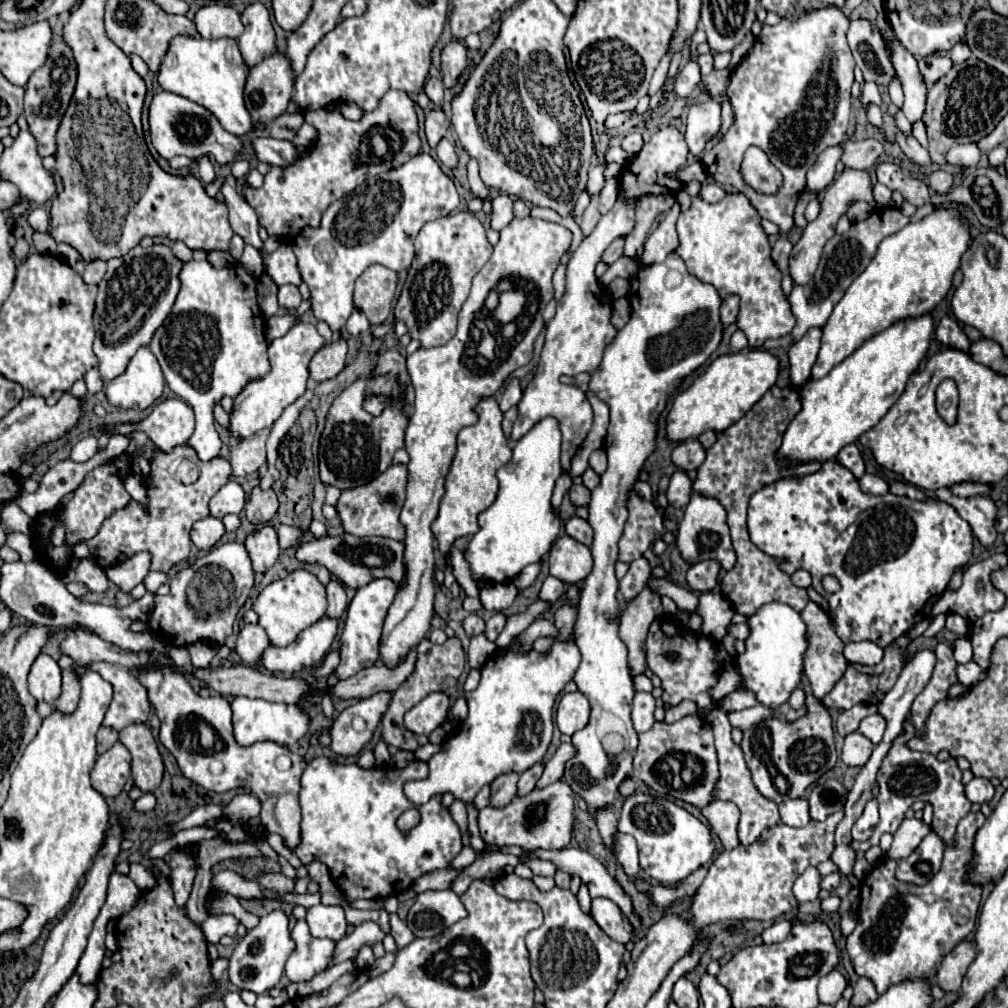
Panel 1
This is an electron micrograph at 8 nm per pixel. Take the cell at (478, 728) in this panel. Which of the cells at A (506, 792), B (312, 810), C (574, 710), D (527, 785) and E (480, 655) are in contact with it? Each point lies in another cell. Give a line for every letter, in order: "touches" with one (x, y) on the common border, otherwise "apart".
A: touches (504, 773)
B: touches (415, 780)
C: touches (555, 708)
D: touches (530, 767)
E: touches (487, 660)

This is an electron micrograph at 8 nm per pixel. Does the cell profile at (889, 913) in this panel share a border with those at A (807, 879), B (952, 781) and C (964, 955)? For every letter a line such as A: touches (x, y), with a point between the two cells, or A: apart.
A: apart
B: touches (956, 827)
C: touches (943, 958)

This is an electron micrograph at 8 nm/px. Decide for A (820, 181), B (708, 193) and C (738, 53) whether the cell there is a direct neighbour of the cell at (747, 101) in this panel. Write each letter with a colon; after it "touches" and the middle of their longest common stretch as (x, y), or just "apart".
A: touches (814, 161)
B: touches (720, 184)
C: touches (745, 56)

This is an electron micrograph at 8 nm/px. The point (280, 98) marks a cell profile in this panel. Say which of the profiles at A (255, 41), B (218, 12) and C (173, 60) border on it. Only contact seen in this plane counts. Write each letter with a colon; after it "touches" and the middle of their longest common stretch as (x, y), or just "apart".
A: touches (263, 59)
B: apart
C: touches (243, 98)

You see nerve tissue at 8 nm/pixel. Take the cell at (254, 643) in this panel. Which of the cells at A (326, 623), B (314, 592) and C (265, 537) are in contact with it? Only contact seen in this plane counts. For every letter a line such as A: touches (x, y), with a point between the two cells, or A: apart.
A: touches (263, 654)
B: touches (265, 632)
C: apart

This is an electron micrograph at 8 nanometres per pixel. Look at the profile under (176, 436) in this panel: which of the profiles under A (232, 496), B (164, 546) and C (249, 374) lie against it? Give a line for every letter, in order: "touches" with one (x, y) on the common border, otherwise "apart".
A: apart
B: touches (173, 448)
C: touches (192, 412)

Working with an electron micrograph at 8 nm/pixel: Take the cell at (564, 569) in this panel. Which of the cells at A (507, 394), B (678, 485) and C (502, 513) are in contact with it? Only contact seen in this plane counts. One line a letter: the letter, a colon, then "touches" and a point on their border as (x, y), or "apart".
A: apart
B: apart
C: touches (553, 542)

